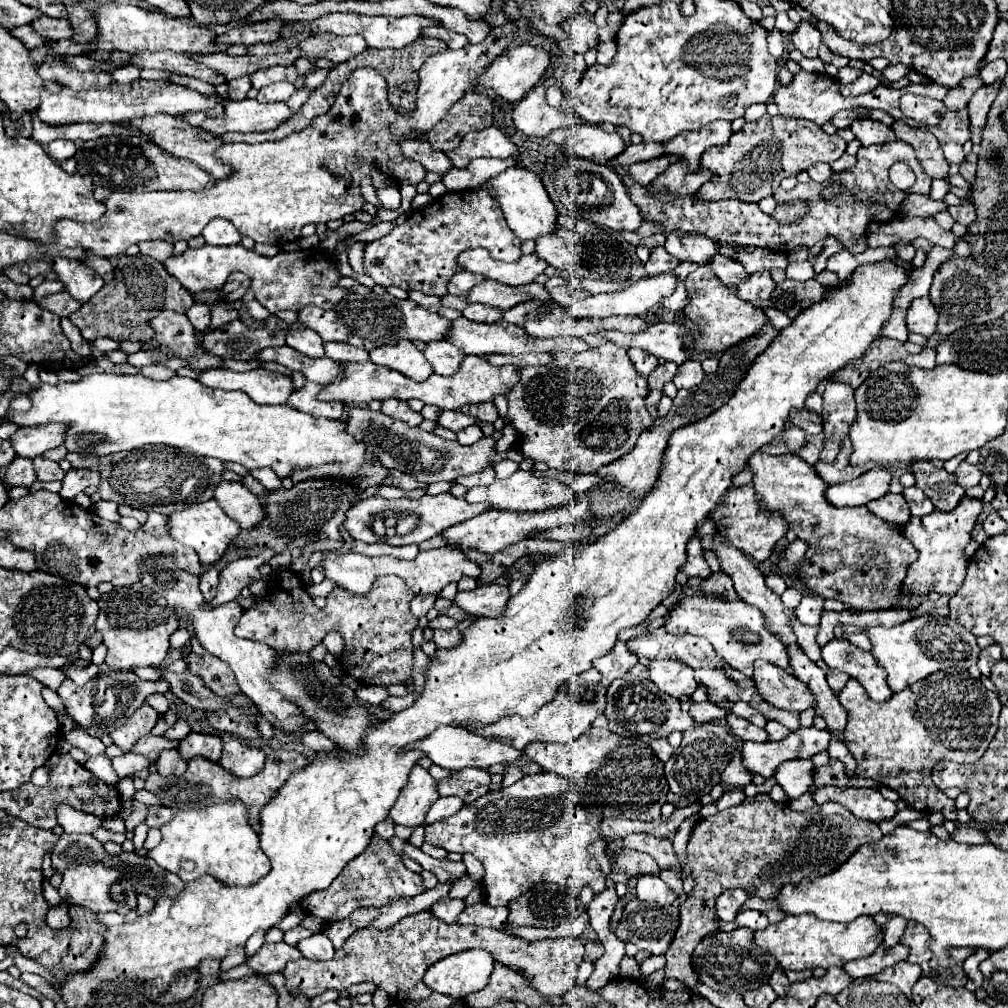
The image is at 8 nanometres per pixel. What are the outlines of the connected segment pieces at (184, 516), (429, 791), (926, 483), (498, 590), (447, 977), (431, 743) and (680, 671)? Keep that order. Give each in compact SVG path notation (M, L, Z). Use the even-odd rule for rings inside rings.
M207 500L207 502L201 502L201 504L189 504L183 510L173 512L169 516L169 526L171 526L169 534L177 542L185 542L187 546L195 548L201 564L207 564L207 566L219 562L223 552L229 550L233 538L241 532L241 526L237 522L229 520L229 516L225 516L221 512L221 508L215 504L215 500Z
M415 766L409 772L409 780L401 790L395 806L391 808L389 818L401 826L423 826L425 816L437 798L437 782L425 768Z
M915 462L911 472L917 480L917 488L921 488L941 512L953 510L965 496L965 490L957 484L955 474L949 474L943 468L939 470L931 462Z
M479 584L471 592L457 592L457 598L453 602L465 612L469 612L471 616L495 618L505 612L509 598L511 598L511 592L507 586Z
M465 950L435 962L423 982L439 994L463 1000L471 992L487 986L493 972L493 958L485 950Z
M441 726L429 738L423 738L417 744L411 744L411 748L417 748L417 750L425 752L433 760L433 764L443 766L443 768L451 768L451 770L461 770L461 768L467 768L467 766L489 768L493 764L509 764L509 762L521 760L525 756L523 750L513 748L511 740L485 738L485 736L479 736L479 734L469 732L465 728L457 728L457 726Z
M651 660L647 668L649 680L673 698L691 696L697 688L693 680L693 670L679 660Z

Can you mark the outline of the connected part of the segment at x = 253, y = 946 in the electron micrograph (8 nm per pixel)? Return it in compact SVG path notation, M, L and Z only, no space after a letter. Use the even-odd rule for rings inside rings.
M259 930L259 932L255 932L255 934L247 940L247 944L245 944L247 956L253 956L253 954L265 944L265 934L267 934L267 930Z

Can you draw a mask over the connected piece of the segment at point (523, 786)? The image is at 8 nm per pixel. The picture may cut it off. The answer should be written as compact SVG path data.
M553 772L527 774L519 782L505 786L495 792L487 792L477 802L465 804L451 818L439 820L425 826L425 842L441 846L447 852L471 852L485 866L485 902L489 906L507 906L517 896L531 890L535 884L551 882L567 888L581 890L589 886L593 894L599 894L605 888L605 876L599 868L599 862L589 854L589 846L601 838L599 830L601 818L591 814L579 800L575 784Z

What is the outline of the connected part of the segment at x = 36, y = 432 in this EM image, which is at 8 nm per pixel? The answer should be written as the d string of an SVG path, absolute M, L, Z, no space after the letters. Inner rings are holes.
M65 424L29 426L29 428L19 428L11 436L11 444L13 444L17 456L35 458L35 456L41 456L43 452L63 444L65 436L67 436Z

